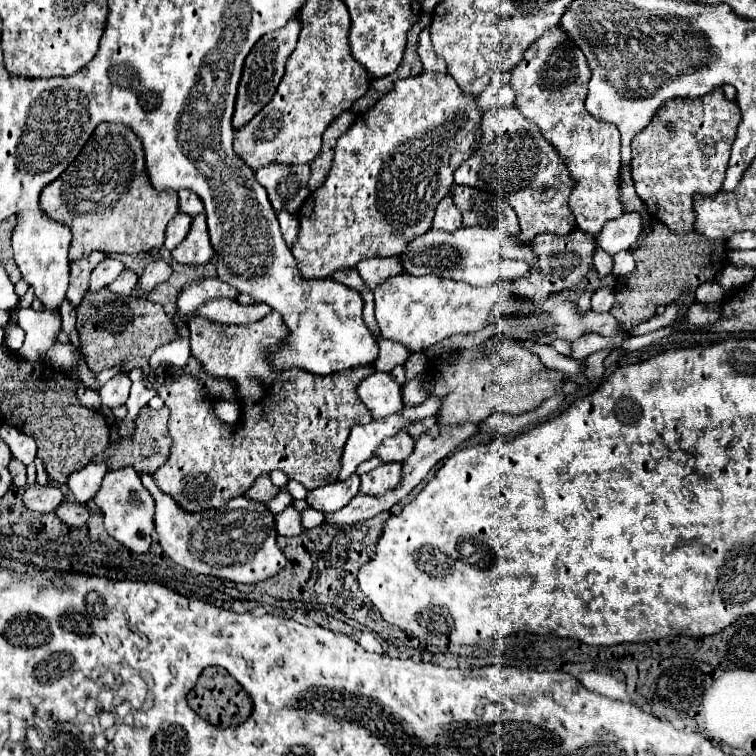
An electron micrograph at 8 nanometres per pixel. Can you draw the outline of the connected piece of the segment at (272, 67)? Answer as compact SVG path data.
M291 18L287 22L287 26L265 34L251 50L251 54L245 60L245 68L243 68L243 76L239 82L239 92L237 92L237 106L235 106L235 114L233 114L233 128L239 130L241 126L245 126L275 94L283 74L285 74L285 62L289 58L289 54L295 50L297 38L301 32L301 22L297 18Z

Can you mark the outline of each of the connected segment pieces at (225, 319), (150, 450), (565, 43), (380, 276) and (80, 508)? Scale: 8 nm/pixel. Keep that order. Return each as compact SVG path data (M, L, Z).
M219 298L219 300L211 300L205 302L203 306L199 306L195 312L187 314L181 318L181 312L175 310L175 314L171 316L173 324L175 322L191 322L195 316L213 320L213 322L221 322L221 324L249 324L249 322L257 322L259 318L263 318L267 312L271 312L271 308L267 304L253 304L253 306L241 306L235 300L227 300L227 298Z
M149 406L141 408L139 418L137 418L137 426L131 438L119 440L115 446L109 446L103 454L99 454L95 458L95 462L107 460L109 462L109 470L119 470L125 466L135 468L139 474L153 474L159 466L163 466L169 458L169 448L171 448L171 436L169 436L169 428L167 428L167 420L169 420L169 408L163 406L159 410L153 410Z
M553 26L547 30L547 34L539 36L523 54L523 60L513 68L511 86L517 92L515 106L523 112L525 118L535 122L543 136L555 146L555 150L565 158L565 164L575 178L577 186L569 196L569 208L575 214L577 226L587 234L597 234L605 222L619 218L623 214L621 202L619 202L619 130L615 124L603 122L595 116L591 116L585 108L587 98L587 84L591 78L591 70L587 66L585 54L563 34L561 26Z
M397 256L393 258L371 258L371 260L363 260L359 262L359 266L355 266L359 276L365 280L367 288L375 288L379 284L383 284L387 278L401 274L401 262Z
M61 502L55 510L55 514L69 526L85 526L85 522L89 520L89 510L87 506L79 504L79 502Z

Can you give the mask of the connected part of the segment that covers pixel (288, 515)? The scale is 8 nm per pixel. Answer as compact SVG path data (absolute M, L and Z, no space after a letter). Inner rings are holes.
M289 506L281 514L277 514L275 522L277 522L277 534L279 536L297 536L303 532L301 512L297 512L293 506Z

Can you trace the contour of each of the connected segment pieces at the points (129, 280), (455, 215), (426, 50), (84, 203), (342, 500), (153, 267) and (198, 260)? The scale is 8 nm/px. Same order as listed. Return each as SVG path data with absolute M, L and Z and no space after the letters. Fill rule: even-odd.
M127 268L127 270L123 270L123 274L119 274L119 278L115 278L115 282L111 282L109 290L115 294L127 296L135 290L135 286L137 286L137 274L131 268Z
M451 192L439 202L437 206L437 212L435 212L435 220L433 220L433 228L437 230L445 230L445 232L453 232L453 230L459 230L463 224L461 224L461 214L457 210L457 206L453 204L453 198L451 198Z
M425 28L421 34L419 34L419 46L417 46L417 54L421 58L421 64L423 64L423 70L427 72L439 72L439 74L445 74L445 62L435 54L433 46L431 46L431 38L429 38L429 28Z
M101 122L75 162L41 192L41 208L73 232L69 260L93 250L105 254L139 254L161 248L165 228L179 212L177 192L159 192L147 178L143 146L123 124Z
M351 474L351 478L347 478L343 482L333 482L333 484L325 484L321 488L311 490L307 496L307 502L311 508L321 510L325 514L337 512L339 508L347 506L353 496L357 496L359 484L361 484L359 476Z
M157 258L157 260L149 262L147 268L143 270L143 274L141 274L141 278L139 278L139 290L141 290L141 292L149 292L149 290L153 290L157 284L161 284L161 280L169 278L171 274L173 274L171 266L169 266L165 260Z
M197 214L193 216L187 238L175 250L171 250L171 256L175 262L181 264L207 264L213 258L213 254L215 250L209 242L205 214Z

